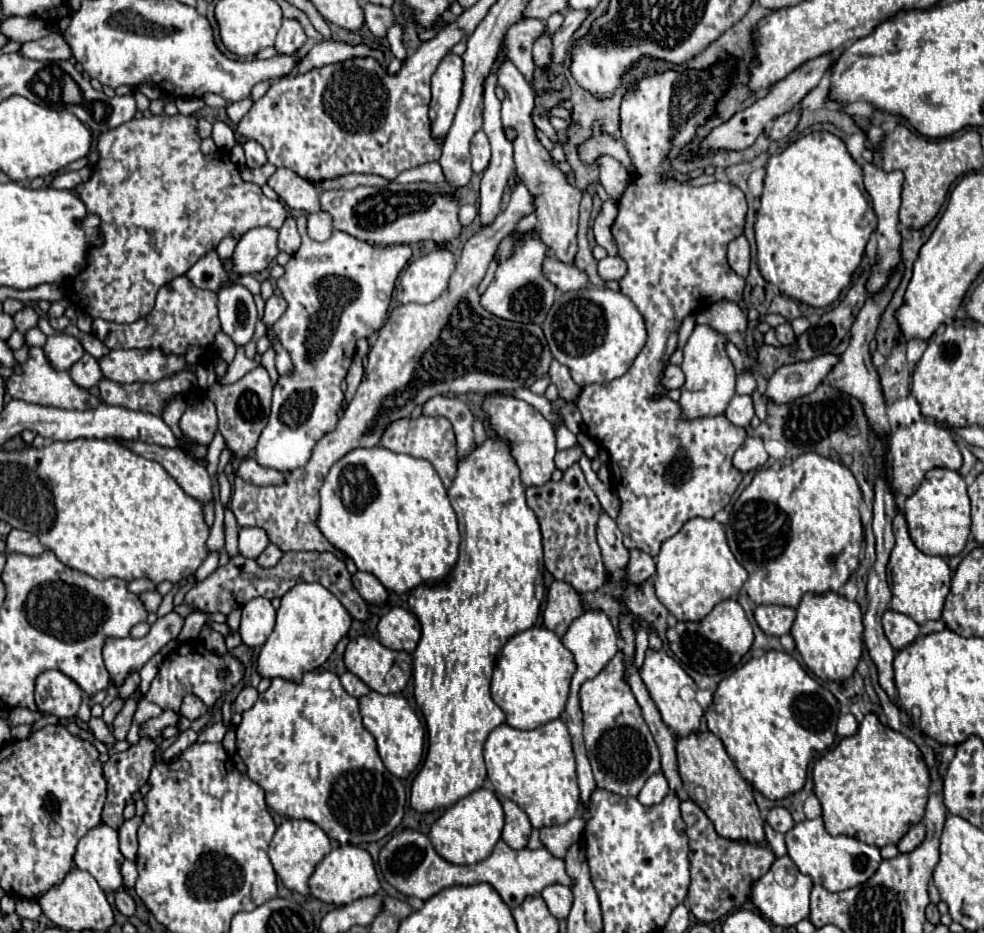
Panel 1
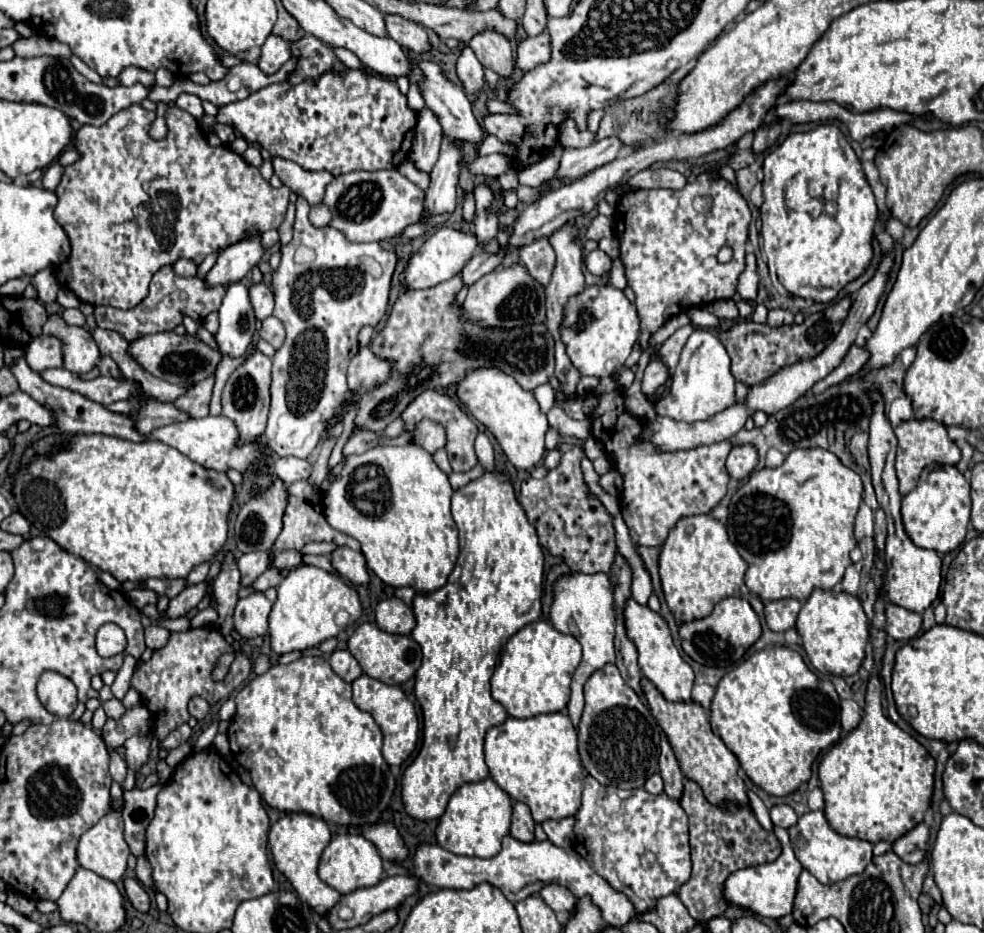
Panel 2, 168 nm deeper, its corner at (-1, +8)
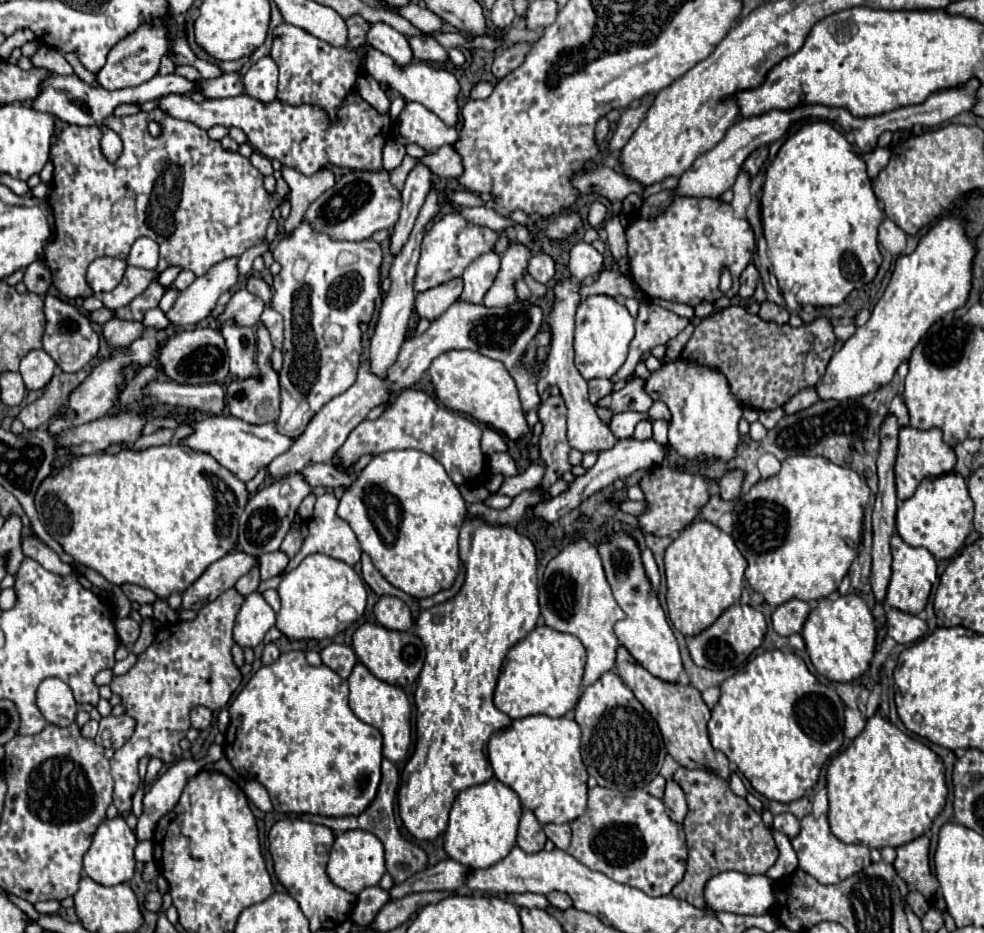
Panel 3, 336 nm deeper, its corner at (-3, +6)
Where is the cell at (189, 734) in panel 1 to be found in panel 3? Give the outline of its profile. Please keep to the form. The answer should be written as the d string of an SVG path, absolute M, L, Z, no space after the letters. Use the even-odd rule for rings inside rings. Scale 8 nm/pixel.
M152 758L147 766L145 785L153 782L159 774L160 769L163 767L163 762L158 758Z

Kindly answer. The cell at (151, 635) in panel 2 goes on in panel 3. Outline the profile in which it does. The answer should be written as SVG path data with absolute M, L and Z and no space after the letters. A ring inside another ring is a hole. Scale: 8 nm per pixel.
M117 619L115 621L115 627L117 627L117 633L119 633L119 637L121 637L121 641L127 645L127 647L131 647L135 641L137 641L137 637L139 637L139 633L141 633L141 625L137 623L137 621L133 621L133 619Z

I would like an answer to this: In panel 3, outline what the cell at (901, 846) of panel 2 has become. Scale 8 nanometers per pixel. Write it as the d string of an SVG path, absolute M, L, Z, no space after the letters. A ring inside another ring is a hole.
M925 835L897 847L897 859L893 867L901 879L921 891L927 899L939 889L939 883L929 869L929 839Z

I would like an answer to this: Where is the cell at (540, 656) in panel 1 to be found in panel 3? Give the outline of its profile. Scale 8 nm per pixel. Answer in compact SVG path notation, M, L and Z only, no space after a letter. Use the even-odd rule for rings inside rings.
M547 625L535 627L507 653L507 663L495 689L495 707L511 719L529 715L563 717L579 701L579 687L585 665L585 649L575 635L553 631Z

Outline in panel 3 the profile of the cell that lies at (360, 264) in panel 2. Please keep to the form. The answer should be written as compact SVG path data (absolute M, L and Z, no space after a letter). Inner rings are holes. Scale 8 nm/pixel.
M301 221L291 235L285 235L273 249L275 261L283 267L279 275L273 277L273 299L271 307L283 315L285 321L285 343L283 343L283 369L279 371L281 381L281 415L277 419L279 433L291 437L293 441L301 437L307 429L313 415L327 403L331 397L345 393L357 377L361 361L361 323L371 323L377 313L379 301L379 277L383 253L377 241L365 239L357 243L333 241L323 233L315 233L309 221ZM297 257L309 261L309 269L303 281L293 277L293 263Z

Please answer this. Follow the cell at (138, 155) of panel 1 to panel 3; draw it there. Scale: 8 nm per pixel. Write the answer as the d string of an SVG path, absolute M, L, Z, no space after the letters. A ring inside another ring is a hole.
M161 109L127 117L111 115L103 121L103 125L113 129L123 141L123 151L115 163L107 161L101 151L103 133L99 127L69 125L61 131L51 147L55 173L53 189L47 201L53 207L57 235L55 241L45 247L45 255L47 267L53 273L53 285L59 289L61 295L69 299L87 299L91 295L89 285L85 285L85 271L89 263L97 257L127 259L133 243L139 237L149 237L159 245L157 271L127 267L121 285L117 285L117 289L111 293L103 293L103 303L109 309L129 305L139 293L143 293L143 289L147 289L157 273L165 271L171 265L179 265L181 269L189 269L195 275L203 275L219 261L239 257L243 251L265 239L267 225L273 219L273 211L281 203L281 199L265 191L263 175L249 163L249 159L239 153L221 149L219 141L209 139L205 129L191 125L191 121L179 121ZM149 121L159 121L163 125L161 137L155 139L149 135Z

